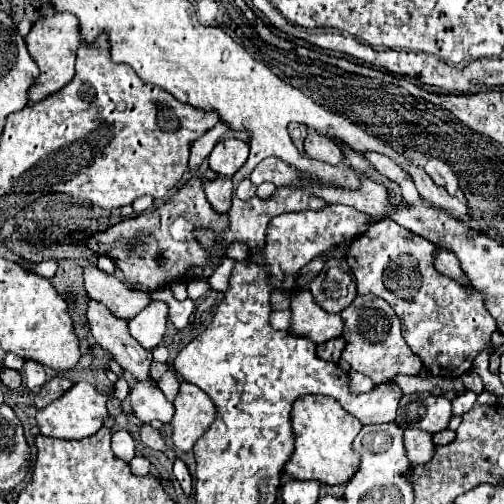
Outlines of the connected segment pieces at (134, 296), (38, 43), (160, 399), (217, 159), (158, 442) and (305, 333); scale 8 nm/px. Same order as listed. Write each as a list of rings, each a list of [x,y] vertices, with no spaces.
[[[96,265],[84,267],[84,287],[90,299],[104,303],[116,317],[132,319],[150,301],[146,291],[132,291],[116,275],[100,271]]]
[[[52,13],[48,17],[38,19],[32,25],[32,31],[26,35],[26,45],[40,67],[40,77],[30,87],[30,103],[36,103],[40,99],[46,99],[48,95],[60,91],[64,85],[68,85],[74,77],[74,61],[76,61],[76,49],[80,47],[80,25],[72,13]]]
[[[136,381],[130,389],[130,401],[136,417],[144,423],[154,419],[170,423],[174,415],[174,405],[164,397],[154,381]]]
[[[228,138],[212,149],[208,156],[208,165],[222,177],[232,177],[248,159],[248,145],[244,141]]]
[[[142,425],[140,429],[140,441],[146,443],[150,449],[156,449],[156,451],[166,451],[166,443],[160,435],[160,431],[152,429],[150,425]]]
[[[308,289],[296,293],[292,297],[292,327],[290,331],[300,337],[308,337],[314,343],[324,343],[342,335],[344,323],[340,315],[326,313],[316,305],[312,293]]]

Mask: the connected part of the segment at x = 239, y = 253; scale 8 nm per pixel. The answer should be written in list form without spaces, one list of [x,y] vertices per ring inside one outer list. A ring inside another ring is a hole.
[[[234,242],[229,248],[227,247],[225,255],[237,261],[242,261],[249,257],[250,250],[244,242]]]

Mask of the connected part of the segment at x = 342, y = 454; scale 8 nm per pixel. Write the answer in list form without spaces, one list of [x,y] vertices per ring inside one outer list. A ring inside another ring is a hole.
[[[304,395],[292,407],[292,427],[296,447],[284,471],[294,479],[316,479],[326,485],[344,485],[354,477],[360,455],[352,449],[352,441],[362,429],[360,421],[346,413],[340,403],[326,395]]]

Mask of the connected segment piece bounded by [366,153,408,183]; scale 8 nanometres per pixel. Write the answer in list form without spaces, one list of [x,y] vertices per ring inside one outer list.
[[[366,153],[366,159],[370,161],[370,165],[384,177],[388,177],[394,183],[402,183],[404,179],[408,179],[408,173],[404,169],[400,169],[390,157],[380,155],[380,153]]]

